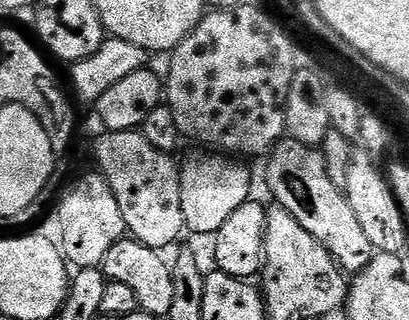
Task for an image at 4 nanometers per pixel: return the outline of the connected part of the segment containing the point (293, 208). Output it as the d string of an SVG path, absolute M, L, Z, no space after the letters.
M282 138L268 153L269 188L278 205L287 209L311 234L331 253L334 260L341 265L342 272L356 274L364 270L373 261L375 249L371 246L367 233L359 218L355 218L355 210L351 210L351 202L344 191L336 188L327 172L327 162L316 147L301 144L292 138Z

